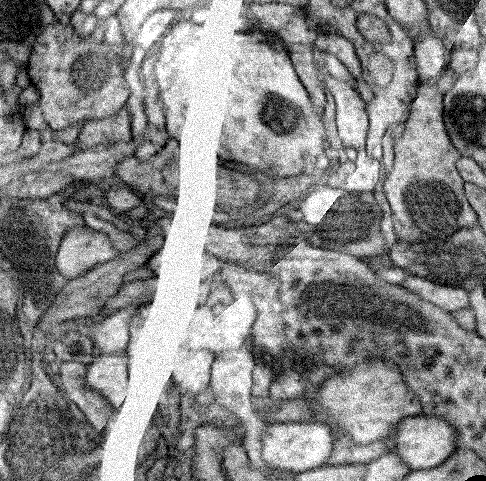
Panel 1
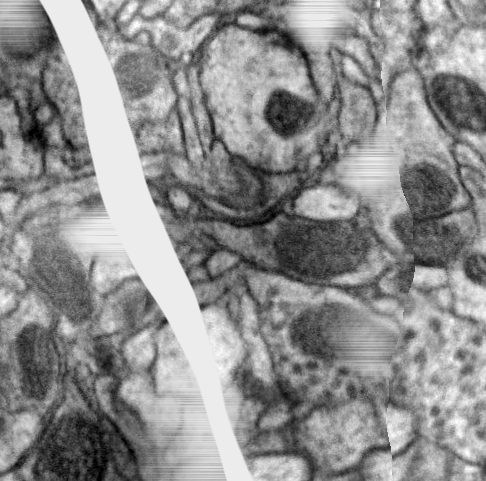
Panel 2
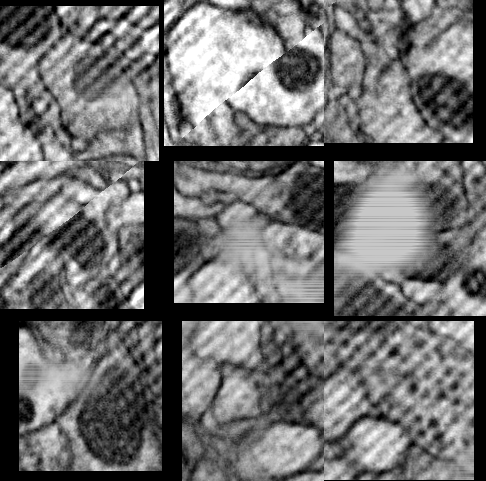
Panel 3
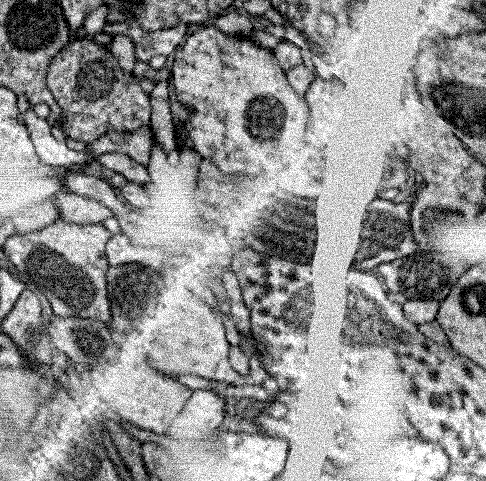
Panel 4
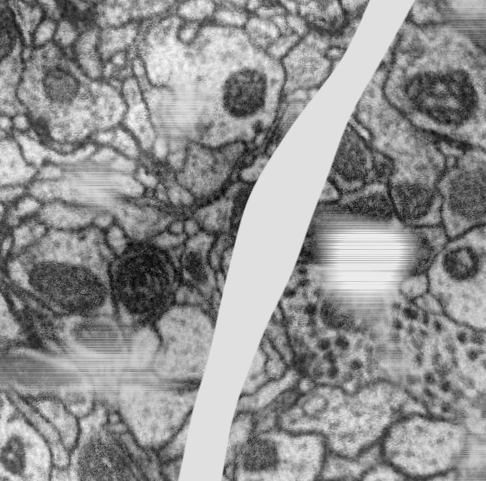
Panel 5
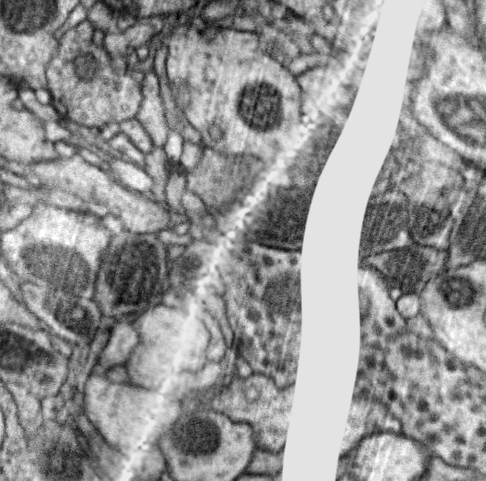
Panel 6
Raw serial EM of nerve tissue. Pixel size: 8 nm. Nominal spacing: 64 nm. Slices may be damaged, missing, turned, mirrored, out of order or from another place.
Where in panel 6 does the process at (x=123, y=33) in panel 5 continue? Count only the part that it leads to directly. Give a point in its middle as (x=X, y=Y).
(x=139, y=35)

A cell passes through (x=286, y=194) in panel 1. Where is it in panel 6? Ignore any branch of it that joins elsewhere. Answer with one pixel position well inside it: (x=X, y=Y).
(x=218, y=177)

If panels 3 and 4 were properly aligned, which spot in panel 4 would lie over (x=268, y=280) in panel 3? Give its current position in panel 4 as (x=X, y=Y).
(x=240, y=310)

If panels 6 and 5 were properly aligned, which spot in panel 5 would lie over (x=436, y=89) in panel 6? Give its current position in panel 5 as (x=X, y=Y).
(x=404, y=71)

